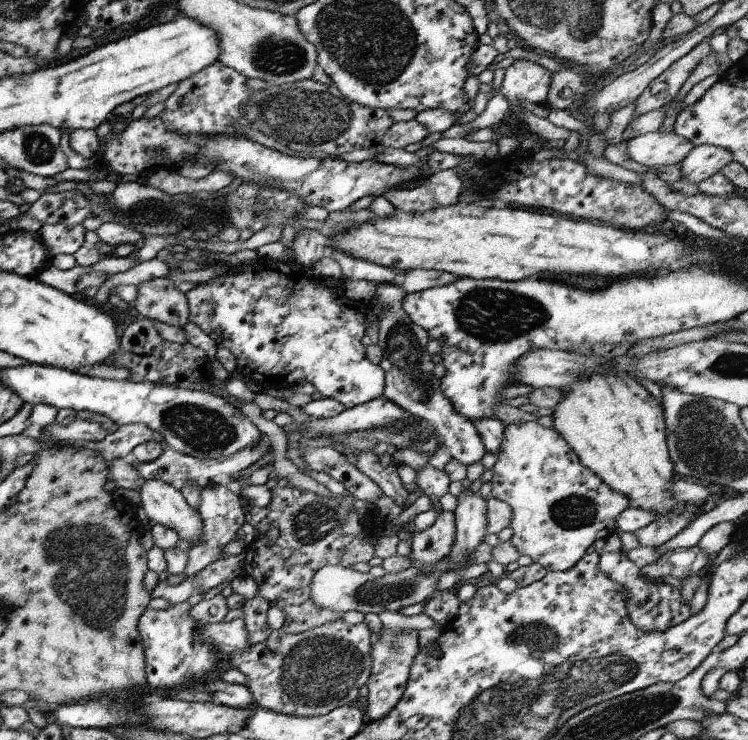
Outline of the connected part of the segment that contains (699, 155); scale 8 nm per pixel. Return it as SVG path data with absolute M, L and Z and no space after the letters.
M697 145L679 162L681 179L699 184L732 162L731 154L719 146Z

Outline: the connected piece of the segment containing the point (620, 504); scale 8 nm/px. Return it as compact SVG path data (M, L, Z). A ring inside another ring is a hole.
M537 422L509 424L504 428L497 460L491 471L491 497L505 502L511 510L511 546L546 572L565 571L575 566L596 540L607 540L617 533L615 518L629 507L623 494L609 489L591 470L579 463L573 450L554 429L543 428Z

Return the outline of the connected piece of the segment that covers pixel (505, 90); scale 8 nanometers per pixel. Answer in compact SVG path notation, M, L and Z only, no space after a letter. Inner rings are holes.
M525 60L514 61L505 69L499 94L507 100L512 109L519 103L545 105L551 72L535 62Z

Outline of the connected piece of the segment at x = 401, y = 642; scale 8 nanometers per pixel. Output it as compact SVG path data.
M382 628L379 636L372 635L369 646L371 648L371 666L370 676L366 681L369 693L367 694L365 719L367 722L375 722L379 718L385 718L385 714L389 714L393 710L393 706L403 695L405 682L409 677L409 666L418 650L417 632L415 630L391 632L389 628Z

